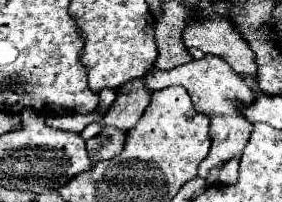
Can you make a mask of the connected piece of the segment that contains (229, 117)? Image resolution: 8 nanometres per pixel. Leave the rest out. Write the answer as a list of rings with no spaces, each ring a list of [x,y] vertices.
[[[204,55],[202,59],[192,59],[186,65],[174,67],[170,71],[150,71],[146,77],[146,87],[152,91],[164,89],[168,85],[182,85],[188,95],[192,97],[194,109],[208,115],[210,117],[210,153],[208,157],[200,163],[198,175],[204,179],[208,175],[208,171],[212,167],[220,167],[224,163],[228,163],[234,157],[240,157],[246,141],[252,133],[252,125],[246,121],[246,117],[242,117],[242,113],[238,113],[238,105],[250,105],[250,101],[254,101],[254,91],[250,89],[250,85],[246,83],[244,77],[238,77],[238,73],[234,73],[234,69],[230,69],[230,65],[226,65],[226,61],[222,61],[222,57],[214,57],[214,55]]]

